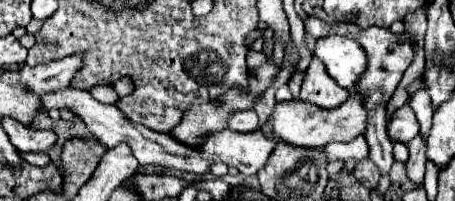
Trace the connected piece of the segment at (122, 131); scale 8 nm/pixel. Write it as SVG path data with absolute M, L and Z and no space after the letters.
M73 89L71 91L55 91L49 95L43 95L43 109L63 109L69 107L75 115L79 115L87 129L105 145L105 147L117 147L119 143L127 143L135 155L135 159L139 161L139 165L147 167L147 165L159 165L159 167L169 167L175 171L187 171L187 173L195 173L195 175L205 175L209 173L211 165L215 163L225 163L229 167L237 167L243 175L257 175L257 171L263 167L263 163L267 163L267 159L271 157L271 151L275 149L275 139L265 137L265 133L261 129L251 131L251 133L237 133L237 131L215 131L209 133L201 139L201 145L197 147L185 147L185 143L179 143L177 139L173 139L169 133L159 133L159 131L151 131L139 123L131 123L131 119L127 119L115 105L105 105L99 103L97 99L91 97L89 91L81 91L81 89Z

